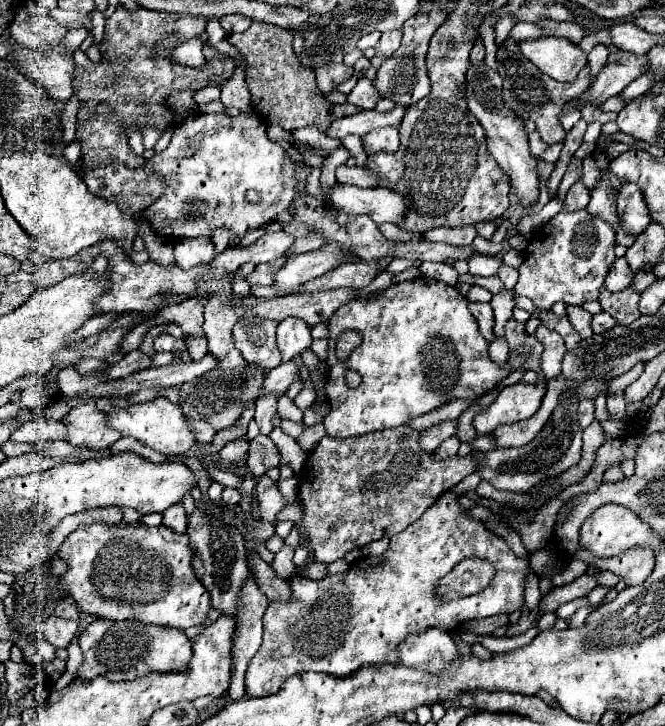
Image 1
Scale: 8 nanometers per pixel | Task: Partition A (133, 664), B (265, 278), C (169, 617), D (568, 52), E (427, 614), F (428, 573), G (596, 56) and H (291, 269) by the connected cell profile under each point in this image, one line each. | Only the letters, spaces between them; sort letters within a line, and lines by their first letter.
A
B
C
D
E F
G
H

